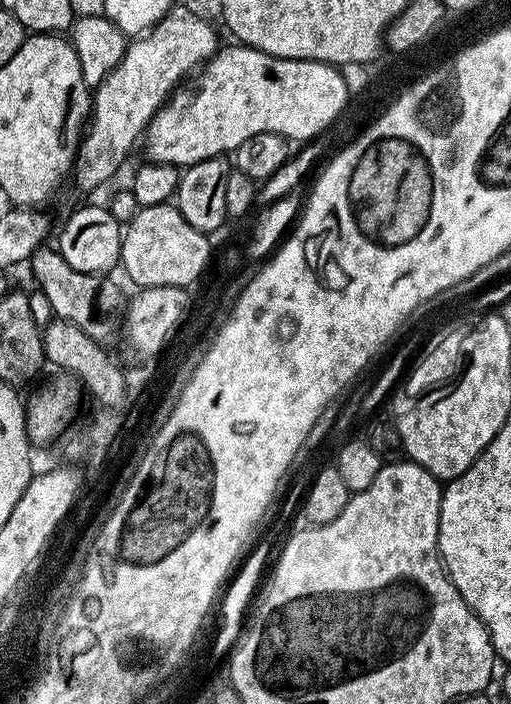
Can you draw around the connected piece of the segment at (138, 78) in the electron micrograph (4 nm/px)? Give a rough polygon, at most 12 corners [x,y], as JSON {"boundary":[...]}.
{"boundary":[[168,11],[94,92],[78,154],[104,184],[172,95],[217,51],[207,19]]}

